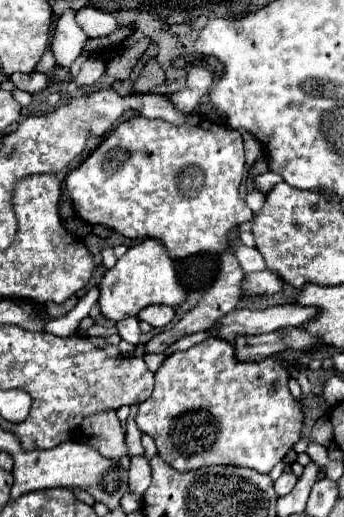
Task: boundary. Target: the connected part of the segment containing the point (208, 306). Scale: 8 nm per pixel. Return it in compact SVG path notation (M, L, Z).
M224 252L224 254L220 256L220 274L218 274L216 282L212 284L212 288L206 292L206 296L204 296L204 298L198 302L198 306L196 306L194 310L190 310L180 322L176 322L174 326L170 326L170 328L164 330L164 332L154 334L154 336L146 342L146 352L166 352L166 348L168 348L170 344L174 344L178 338L188 336L188 334L196 334L196 332L202 332L202 330L210 330L210 328L216 324L218 318L226 316L228 312L232 312L232 310L236 308L236 302L238 302L238 298L240 298L240 282L242 282L242 278L244 278L244 274L242 274L242 270L240 270L240 266L238 266L234 254L232 254L232 252Z

